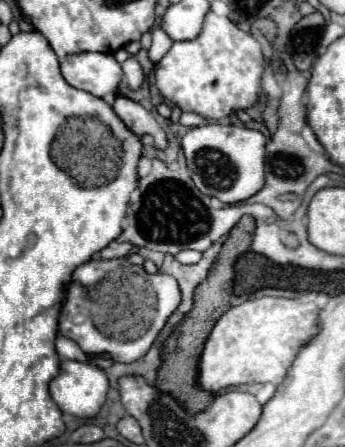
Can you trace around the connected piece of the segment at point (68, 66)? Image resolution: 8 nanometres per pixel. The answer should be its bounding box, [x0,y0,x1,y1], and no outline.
[60,53,122,97]

